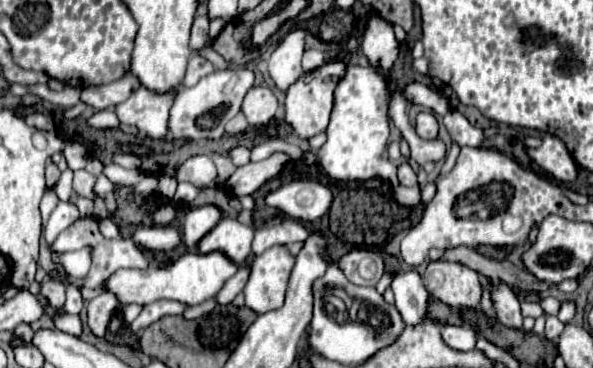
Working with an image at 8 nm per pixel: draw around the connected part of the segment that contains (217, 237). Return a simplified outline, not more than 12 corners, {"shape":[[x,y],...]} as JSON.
{"shape":[[224,217],[202,237],[200,253],[222,249],[242,265],[250,255],[252,227]]}

